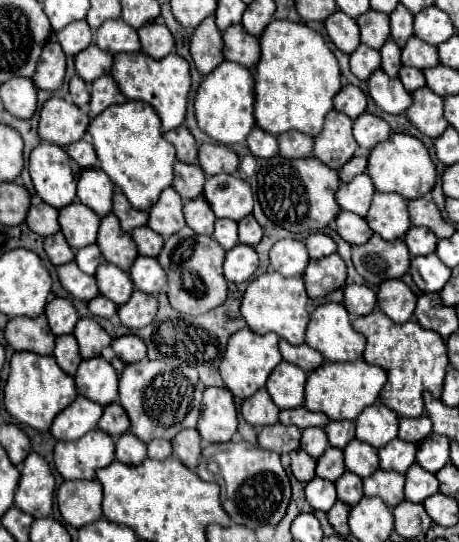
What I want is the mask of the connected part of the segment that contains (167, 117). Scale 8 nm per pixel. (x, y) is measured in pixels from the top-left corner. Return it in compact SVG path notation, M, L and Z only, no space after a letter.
M116 53L110 69L112 79L118 83L120 93L126 99L138 99L152 105L162 121L162 131L176 129L184 123L186 101L190 91L190 71L188 61L176 53L170 53L162 59L152 59L146 53Z

